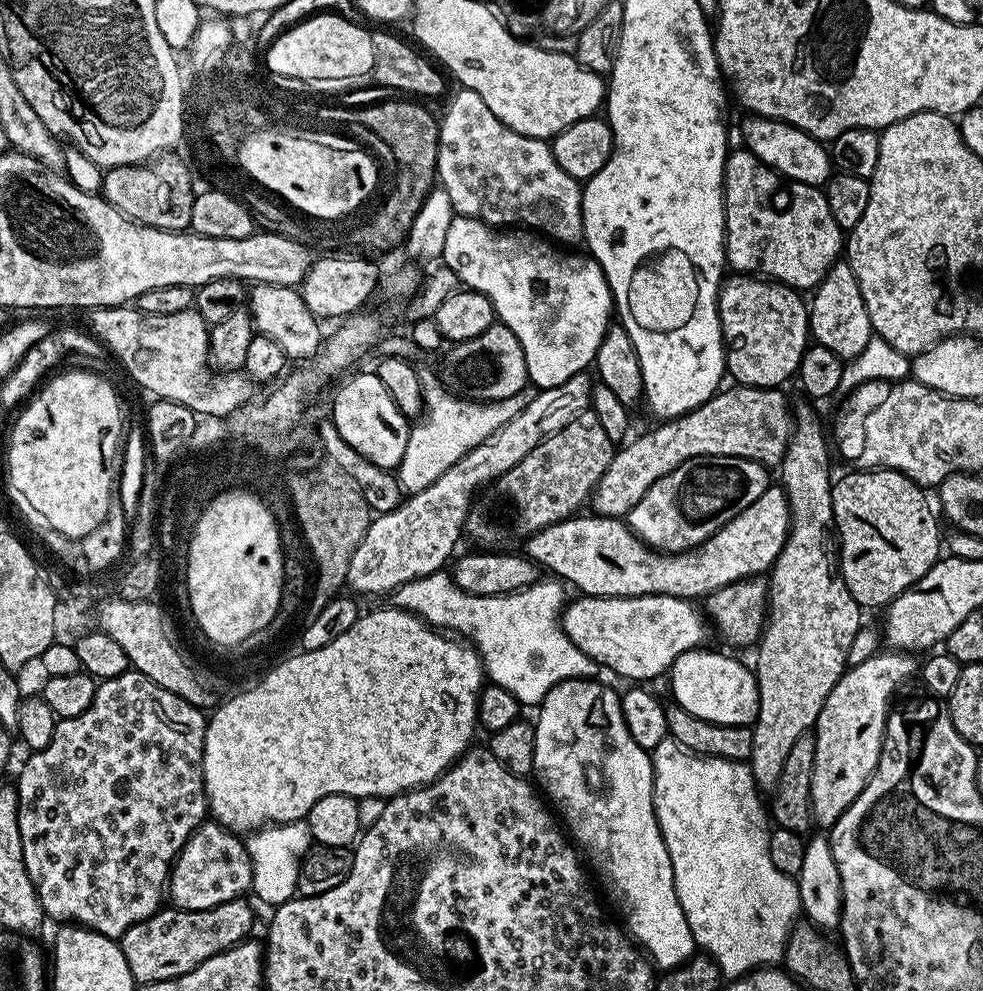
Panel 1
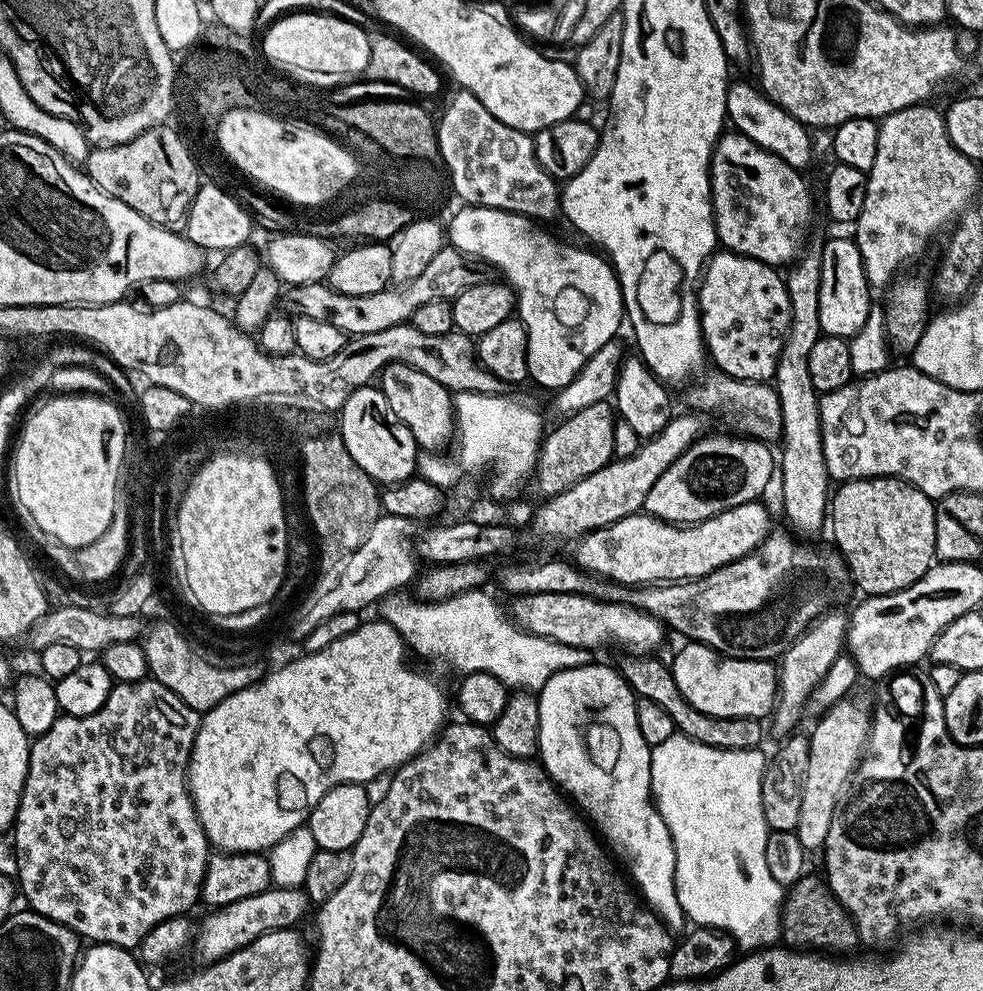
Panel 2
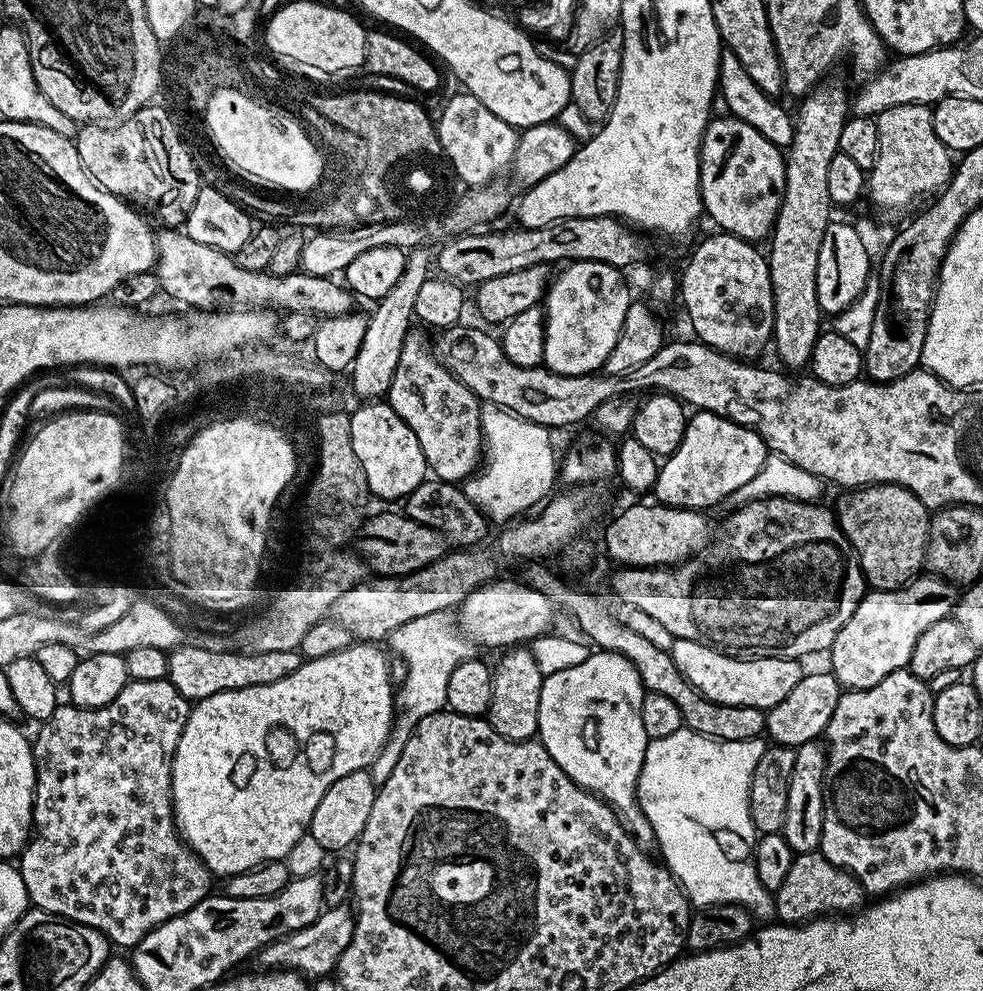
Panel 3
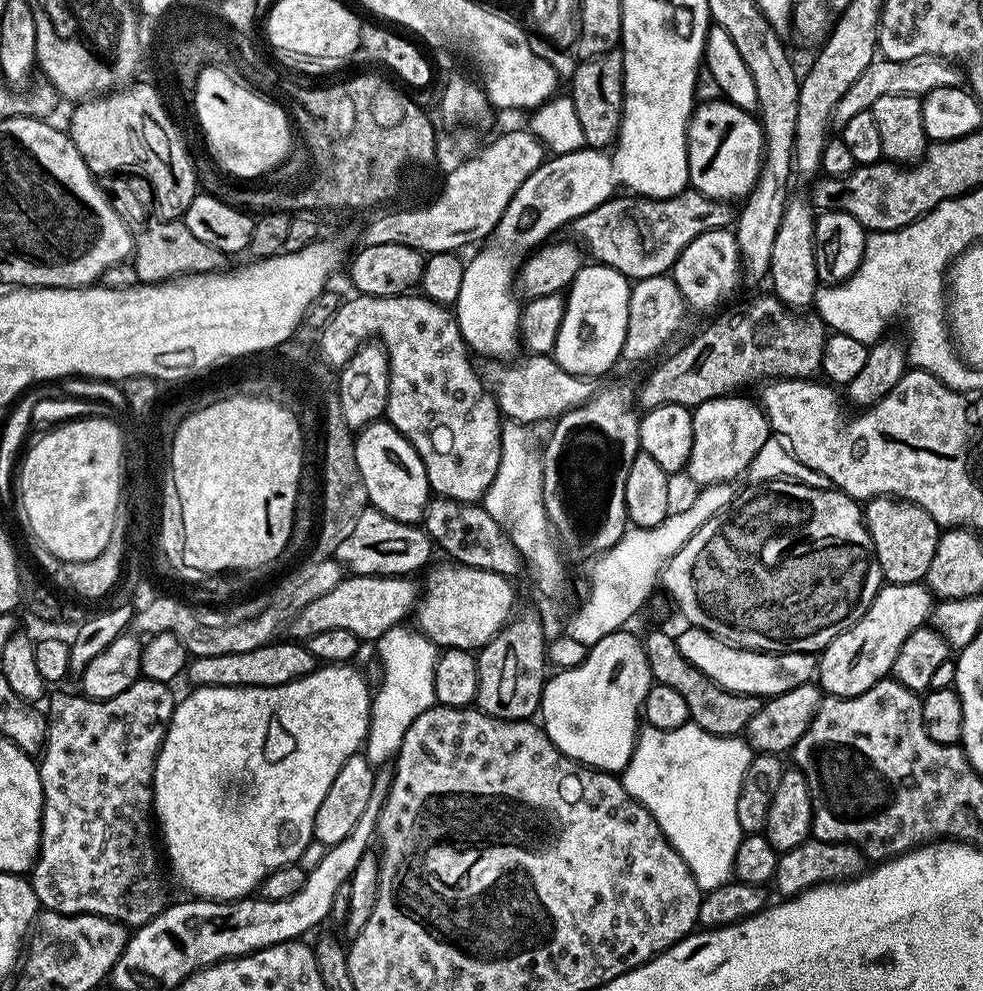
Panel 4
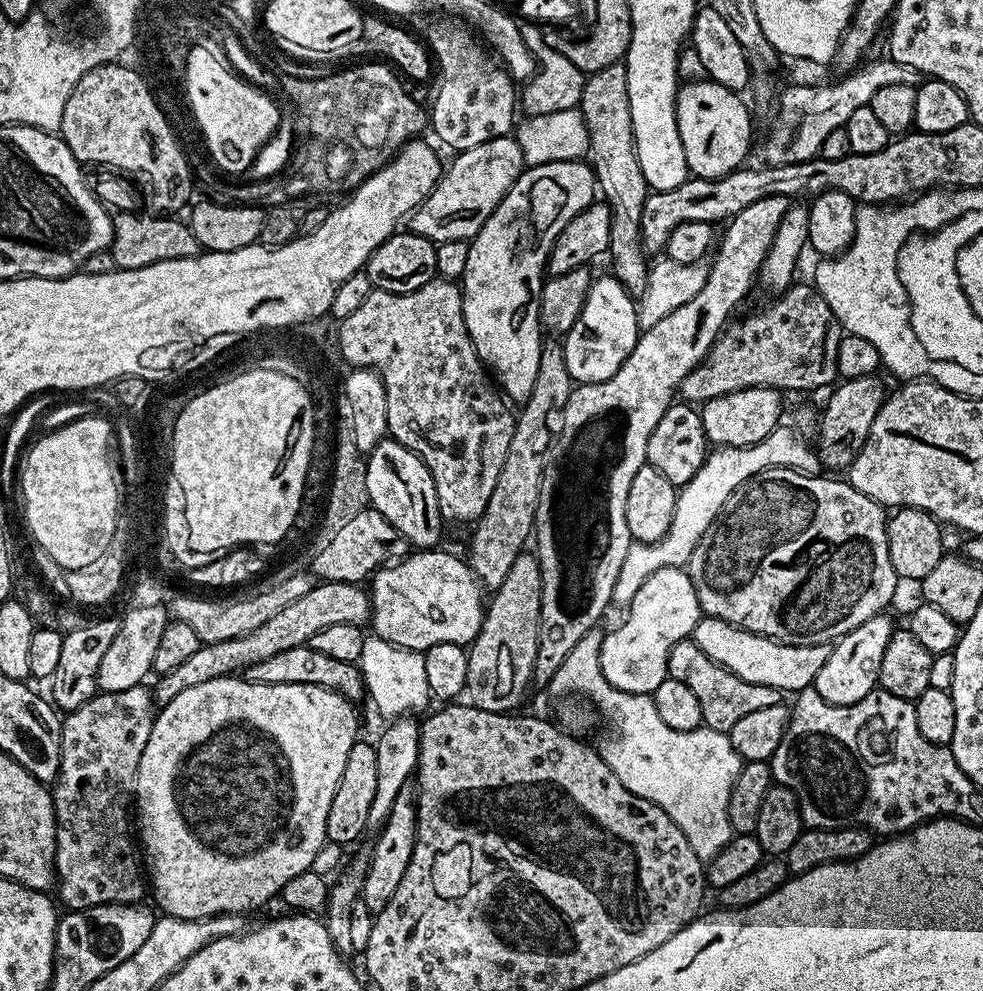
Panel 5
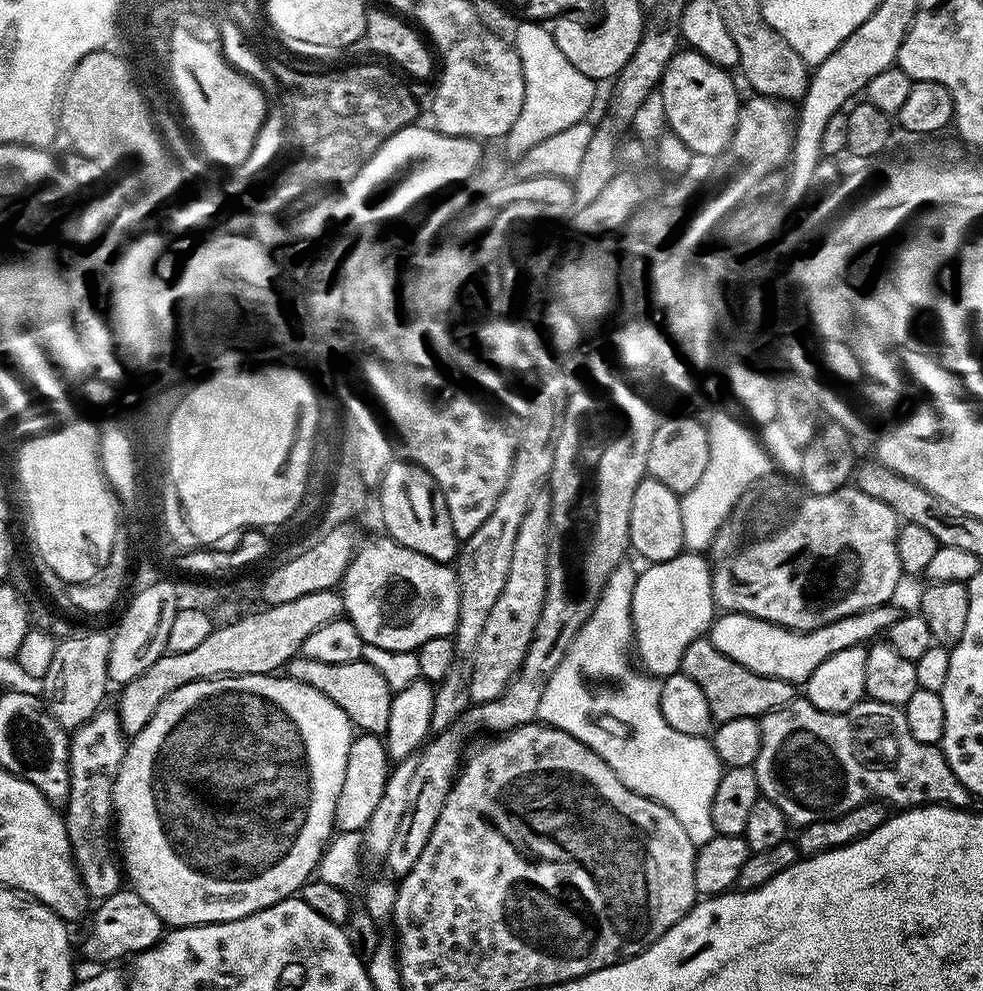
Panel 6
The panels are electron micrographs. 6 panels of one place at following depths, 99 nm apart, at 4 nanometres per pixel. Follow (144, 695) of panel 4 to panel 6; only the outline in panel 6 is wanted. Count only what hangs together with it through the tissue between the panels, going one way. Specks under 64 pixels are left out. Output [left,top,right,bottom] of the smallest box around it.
[63,706,125,902]

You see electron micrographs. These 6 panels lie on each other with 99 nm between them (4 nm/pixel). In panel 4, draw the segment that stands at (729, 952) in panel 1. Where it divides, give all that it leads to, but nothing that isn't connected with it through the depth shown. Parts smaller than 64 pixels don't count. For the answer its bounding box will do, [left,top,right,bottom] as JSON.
[624,723,753,893]

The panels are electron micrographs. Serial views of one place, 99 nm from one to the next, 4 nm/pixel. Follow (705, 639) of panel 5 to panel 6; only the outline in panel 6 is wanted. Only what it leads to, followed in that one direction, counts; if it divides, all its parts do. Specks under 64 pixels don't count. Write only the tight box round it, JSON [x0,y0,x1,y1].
[710,606,897,686]

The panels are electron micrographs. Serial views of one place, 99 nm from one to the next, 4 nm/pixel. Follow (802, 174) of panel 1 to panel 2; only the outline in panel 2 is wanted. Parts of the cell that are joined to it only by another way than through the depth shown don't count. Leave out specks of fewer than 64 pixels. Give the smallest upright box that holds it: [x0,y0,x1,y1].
[726,80,812,170]

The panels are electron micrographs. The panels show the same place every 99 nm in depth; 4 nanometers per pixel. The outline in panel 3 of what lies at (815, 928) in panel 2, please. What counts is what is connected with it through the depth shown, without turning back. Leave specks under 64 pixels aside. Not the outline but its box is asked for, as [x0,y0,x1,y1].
[774,850,866,924]

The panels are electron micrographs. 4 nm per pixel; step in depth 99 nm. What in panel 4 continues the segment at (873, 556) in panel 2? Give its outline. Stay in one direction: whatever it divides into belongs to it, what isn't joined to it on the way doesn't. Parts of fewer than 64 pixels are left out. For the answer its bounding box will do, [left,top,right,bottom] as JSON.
[862,496,942,584]

